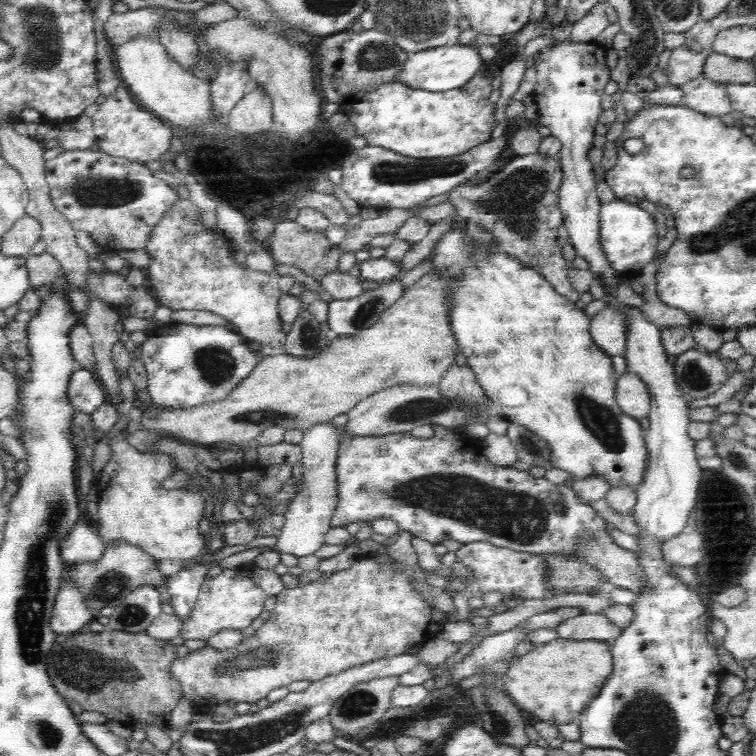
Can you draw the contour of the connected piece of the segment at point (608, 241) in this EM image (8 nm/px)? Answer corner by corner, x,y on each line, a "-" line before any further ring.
615,199
609,203
601,203
599,210
599,237
600,244
606,259
617,272
628,272
635,270
637,273
644,268
657,254
657,244
660,238
656,234
656,223
652,214
644,211
635,201
627,203
625,200

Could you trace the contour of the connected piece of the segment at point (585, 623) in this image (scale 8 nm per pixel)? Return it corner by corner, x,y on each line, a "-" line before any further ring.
584,612
560,622
554,629
558,637
566,640
600,640
606,643
612,643
621,632
604,613

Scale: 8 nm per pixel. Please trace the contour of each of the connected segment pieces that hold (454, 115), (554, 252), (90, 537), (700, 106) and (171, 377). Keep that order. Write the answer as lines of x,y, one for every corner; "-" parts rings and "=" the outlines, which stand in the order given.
481,70
461,87
436,93
414,90
392,80
352,105
349,120
356,127
356,134
366,138
368,145
394,150
408,158
456,156
491,139
497,125
495,104
488,99
492,90
490,77
=
540,153
517,155
507,161
488,182
477,185
458,185
448,193
448,202
453,204
456,214
487,230
496,241
498,248
508,253
510,257
520,259
522,265
540,271
554,290
572,303
576,303
580,294
573,289
568,280
570,262
562,257
562,247
569,243
569,234
563,221
563,214
559,209
560,182
562,182
562,167
557,157
546,158
=
79,519
59,544
61,559
68,567
93,563
102,556
104,549
98,531
=
700,76
684,83
680,88
684,93
682,105
691,110
709,117
721,117
733,111
725,84
=
170,322
169,324
163,324
160,328
154,330
153,334
148,337
148,340
144,342
140,348
140,358
147,371
148,388
147,394
151,397
151,400
159,406
164,407
176,407
180,409
187,409
188,407
198,406
200,403
209,403
210,401
216,402
223,399
228,393
232,392
236,386
240,385
240,382
244,382
244,379
248,378
257,366
258,357
252,350
248,341
239,334
223,328
223,326
192,326
190,324
179,324

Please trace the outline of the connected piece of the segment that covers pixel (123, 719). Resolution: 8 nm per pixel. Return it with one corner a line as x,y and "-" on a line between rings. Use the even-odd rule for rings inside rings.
105,628
103,632
93,633
85,629
64,638
56,635
56,644
45,661
47,675
61,697
66,696
78,702
83,710
100,712
108,721
118,721
133,728
136,724
154,724
169,732
171,712
182,697
180,683
170,675
170,666
178,658
176,645
152,638
144,633
130,634

